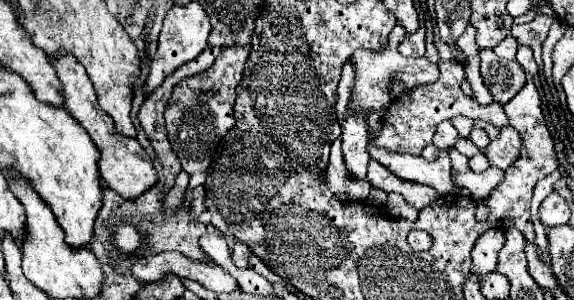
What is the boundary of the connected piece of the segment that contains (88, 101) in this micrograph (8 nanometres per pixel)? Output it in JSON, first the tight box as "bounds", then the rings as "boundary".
{"bounds":[50,55,156,199],"boundary":[[[60,55],[60,57],[50,57],[52,67],[56,69],[56,75],[62,83],[62,93],[64,93],[64,107],[78,119],[82,121],[82,127],[88,131],[90,139],[94,141],[94,145],[100,151],[100,159],[98,159],[98,169],[100,169],[100,177],[104,181],[106,187],[114,189],[116,193],[120,193],[126,199],[134,199],[138,195],[142,195],[148,187],[152,187],[156,183],[156,171],[154,165],[150,161],[150,157],[146,155],[146,151],[140,147],[140,143],[132,137],[120,135],[114,127],[114,121],[110,115],[106,115],[96,99],[96,93],[92,89],[92,81],[88,79],[84,67],[76,61],[76,57],[72,55]]]}

